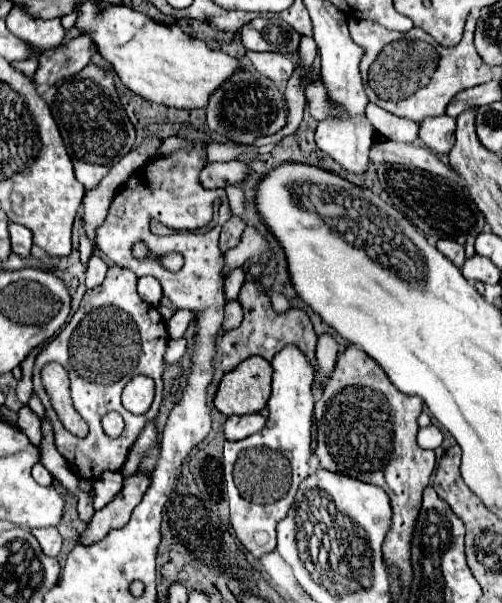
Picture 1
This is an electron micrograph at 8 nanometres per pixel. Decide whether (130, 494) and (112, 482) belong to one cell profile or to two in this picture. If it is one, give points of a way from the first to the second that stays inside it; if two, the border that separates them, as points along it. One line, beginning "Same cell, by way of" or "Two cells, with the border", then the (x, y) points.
Two cells, with the border (96, 510), (102, 509), (106, 504), (109, 504), (122, 489), (123, 475)

